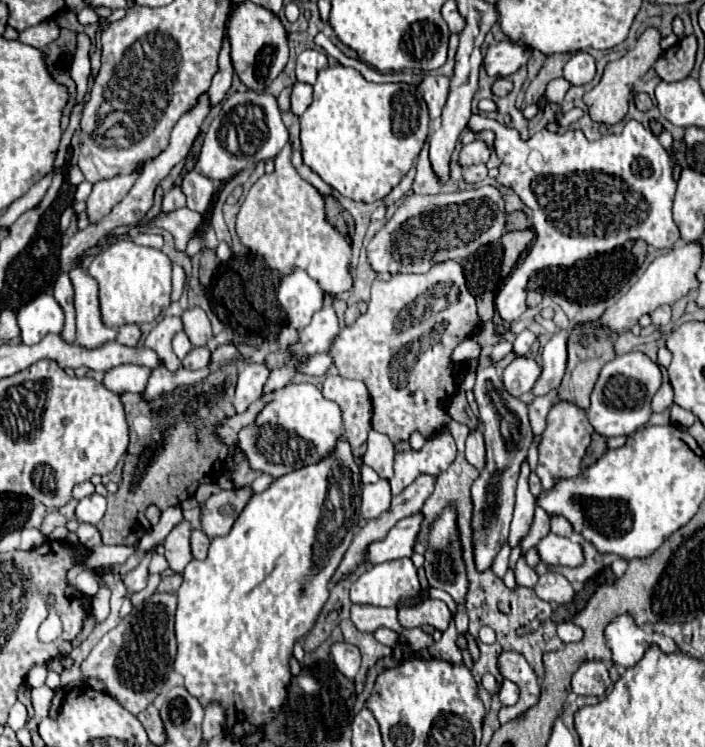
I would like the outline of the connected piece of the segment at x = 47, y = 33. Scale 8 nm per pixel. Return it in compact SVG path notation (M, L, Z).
M48 19L48 21L44 21L44 23L38 23L38 25L28 27L26 31L22 31L20 37L18 37L18 41L20 41L20 43L26 43L26 45L30 45L30 47L42 49L42 47L46 47L48 43L52 43L58 35L60 35L58 25L56 25L52 19Z

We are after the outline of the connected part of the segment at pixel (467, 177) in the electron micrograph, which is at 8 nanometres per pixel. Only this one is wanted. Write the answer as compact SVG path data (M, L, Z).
M478 163L478 165L472 165L472 167L466 167L466 169L464 169L464 181L468 181L468 183L482 181L482 179L486 179L486 173L488 173L488 169L486 169L484 163Z

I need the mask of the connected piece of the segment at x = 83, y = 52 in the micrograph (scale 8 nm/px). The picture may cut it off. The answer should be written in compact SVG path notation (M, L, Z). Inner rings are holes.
M78 33L78 45L76 45L76 53L72 57L72 69L70 69L70 75L77 86L75 104L82 101L88 90L91 74L90 47L91 41L88 35Z

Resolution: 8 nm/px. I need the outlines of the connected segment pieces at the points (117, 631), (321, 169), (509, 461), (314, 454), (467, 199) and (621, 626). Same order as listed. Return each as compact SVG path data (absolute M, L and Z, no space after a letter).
M154 593L130 615L126 615L120 625L108 631L90 655L82 661L80 671L84 681L96 679L104 685L124 709L138 715L144 711L154 697L160 693L160 687L168 673L174 667L176 657L176 637L174 637L174 611L176 595Z
M328 67L318 73L312 105L300 117L302 157L342 197L374 203L384 199L412 167L426 143L428 121L428 107L418 87L408 83L370 83L352 67Z
M486 367L476 373L474 399L478 403L484 441L486 441L486 465L478 479L472 483L472 545L474 563L478 571L488 571L500 551L508 541L512 511L514 511L514 491L520 475L520 465L526 461L528 447L532 443L532 429L528 423L528 407L512 397L500 379L496 367Z
M288 383L280 391L262 395L264 407L254 423L240 429L238 445L254 471L280 477L304 465L318 463L332 453L336 439L344 435L340 407L322 397L312 383Z
M486 185L472 191L456 191L456 193L440 193L440 195L410 195L404 197L394 217L374 235L374 239L366 247L368 263L376 273L428 273L432 265L444 263L448 259L464 259L474 253L478 247L500 239L504 233L504 201L496 187Z
M630 615L614 617L606 625L604 633L606 633L606 643L612 651L612 661L622 667L636 665L652 643L656 643L666 653L676 651L676 643L670 637L656 631L646 633L644 629L640 629L640 625L634 623Z

